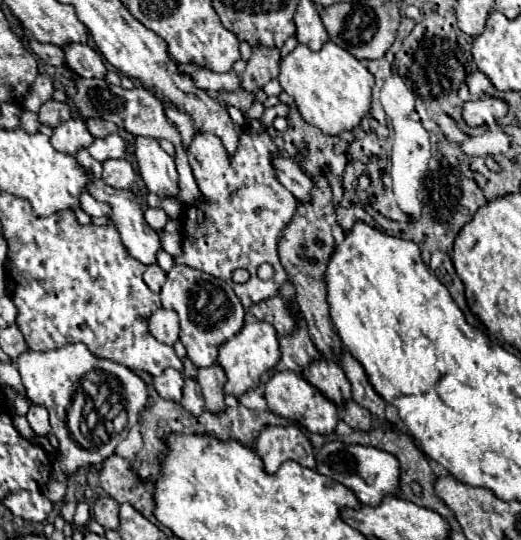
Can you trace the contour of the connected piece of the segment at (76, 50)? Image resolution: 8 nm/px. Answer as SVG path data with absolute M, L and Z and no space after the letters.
M67 42L63 46L63 54L65 54L65 66L75 74L79 74L81 78L105 78L107 70L103 58L89 44Z

